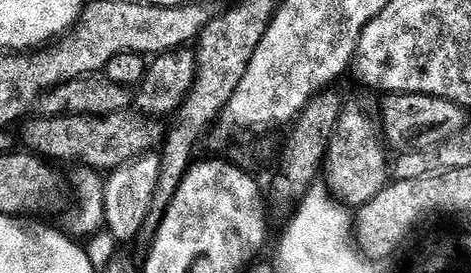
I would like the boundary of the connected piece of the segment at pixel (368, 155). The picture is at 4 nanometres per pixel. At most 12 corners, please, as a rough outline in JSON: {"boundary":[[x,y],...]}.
{"boundary":[[342,113],[328,144],[330,195],[361,207],[389,183],[367,117]]}

